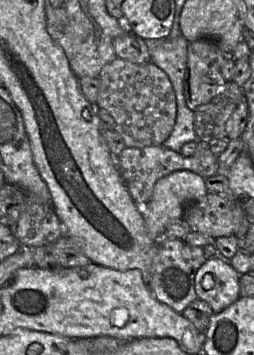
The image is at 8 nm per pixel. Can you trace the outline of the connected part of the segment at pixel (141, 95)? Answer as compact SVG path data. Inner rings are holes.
M116 58L106 64L99 76L99 93L92 105L106 110L115 120L115 128L128 147L162 146L176 122L177 101L167 74L151 63L136 64Z

